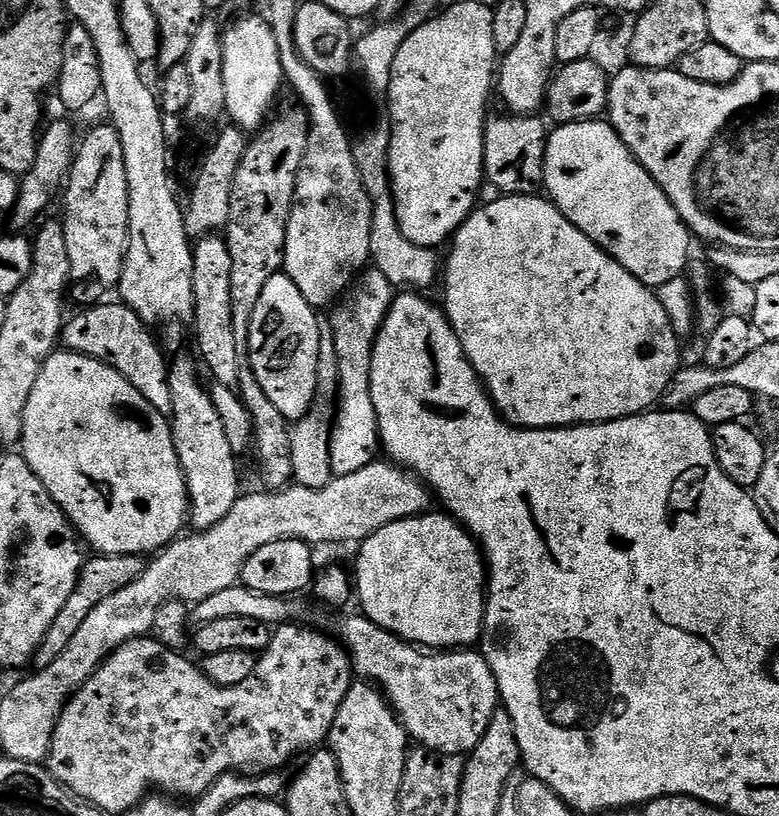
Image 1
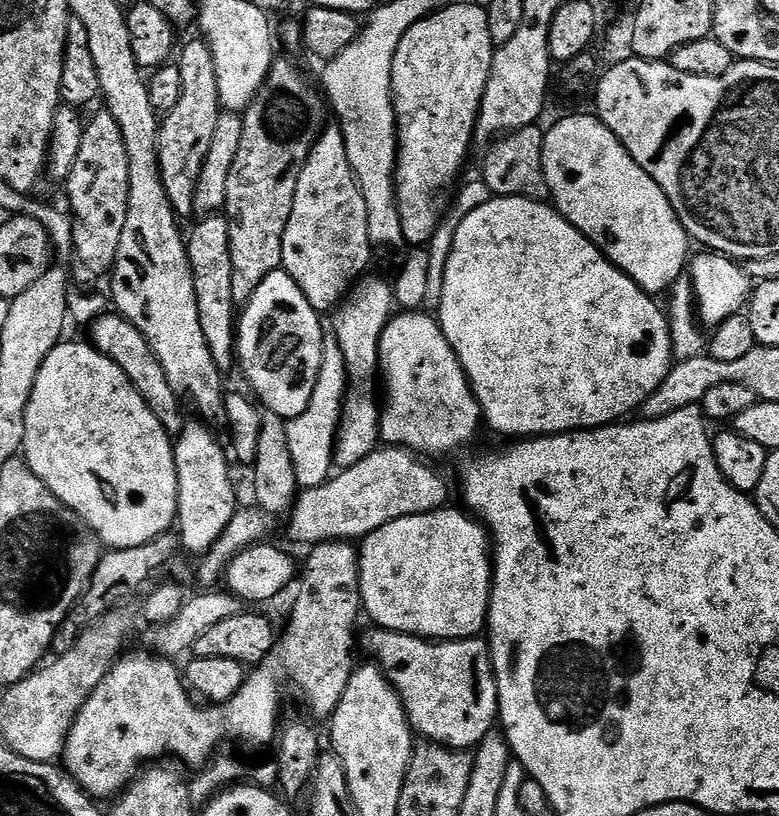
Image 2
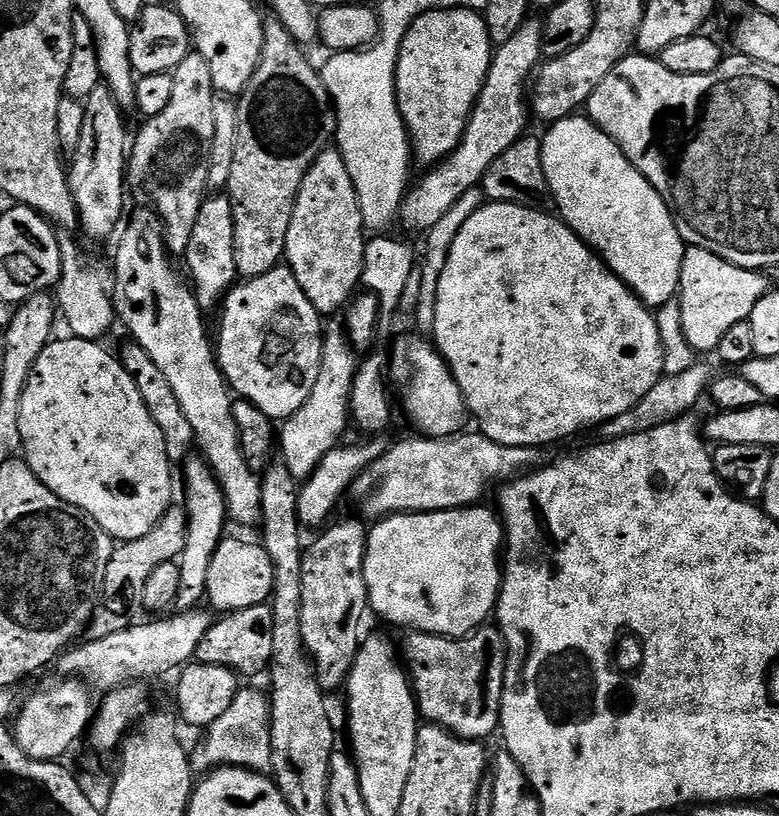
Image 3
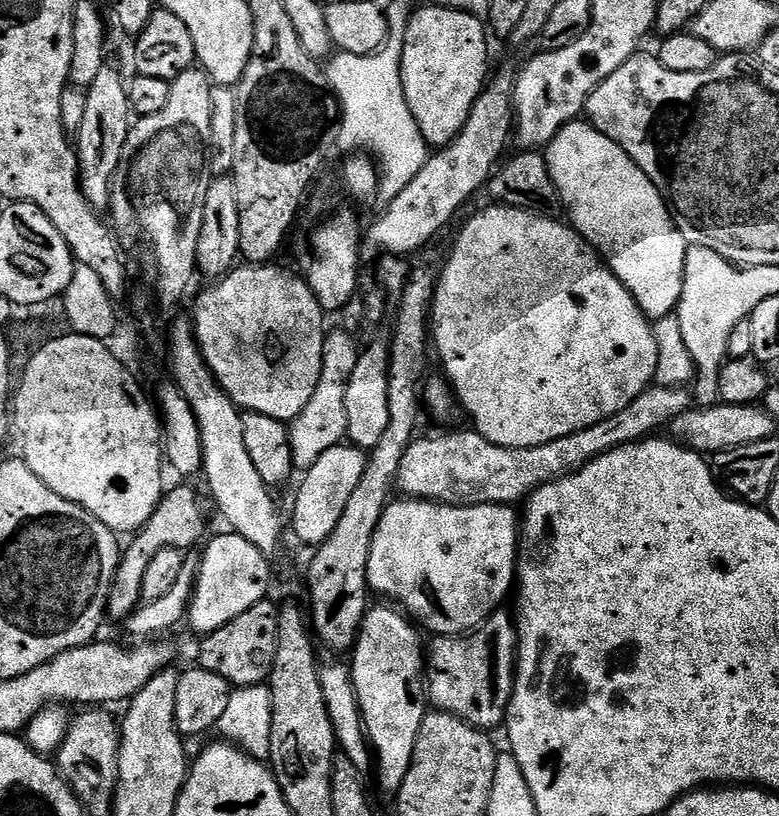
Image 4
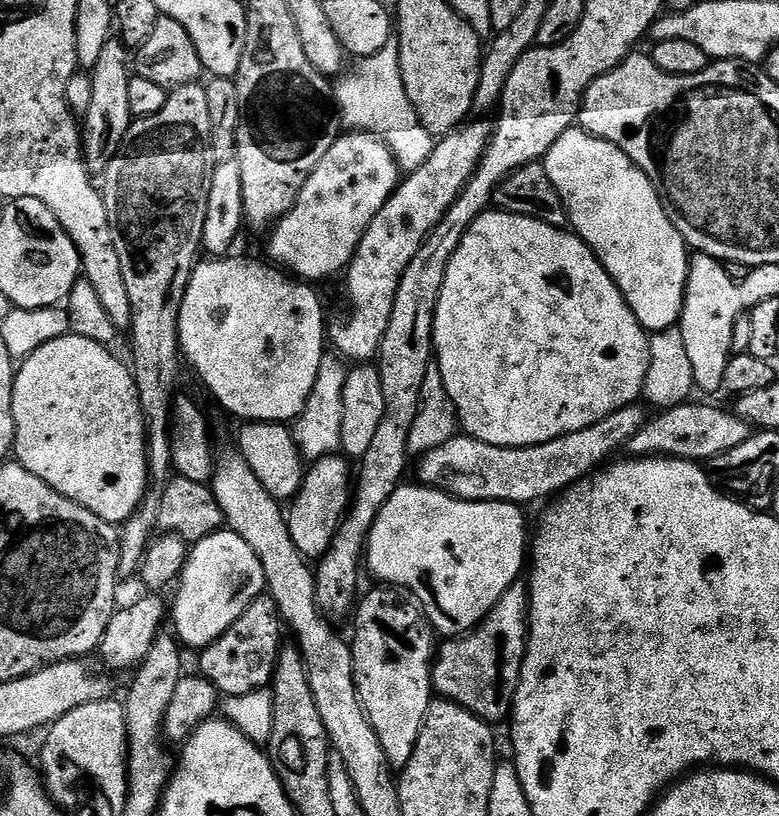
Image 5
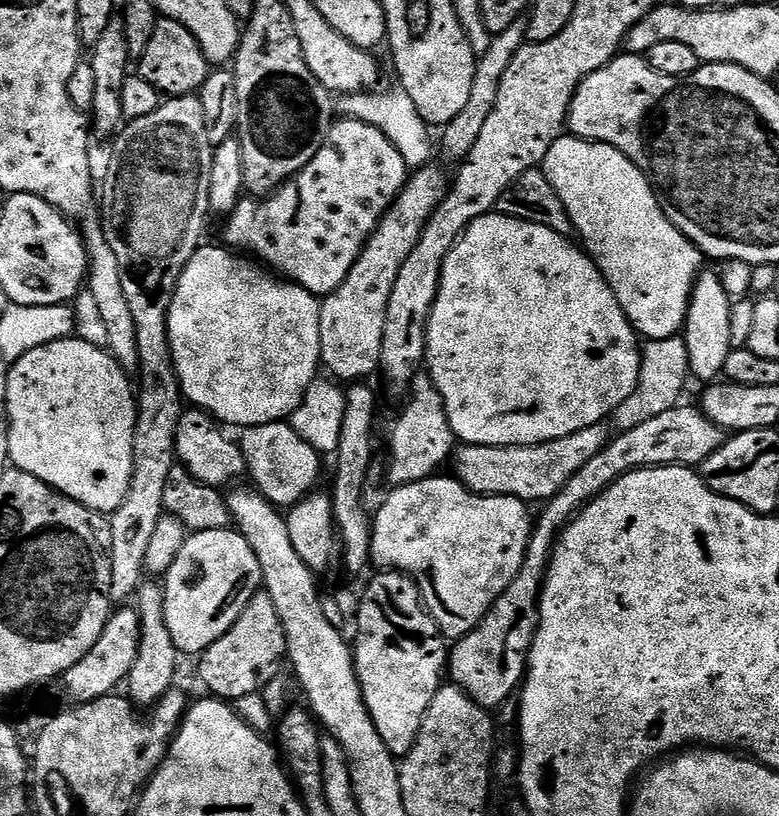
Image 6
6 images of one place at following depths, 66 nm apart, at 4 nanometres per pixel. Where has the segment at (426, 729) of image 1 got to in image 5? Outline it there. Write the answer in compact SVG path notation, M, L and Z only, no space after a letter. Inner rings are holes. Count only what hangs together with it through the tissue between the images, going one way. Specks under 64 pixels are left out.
M527 579L515 580L483 622L459 638L445 639L434 656L433 689L493 726L499 725L499 720L507 721L528 645L528 605Z

